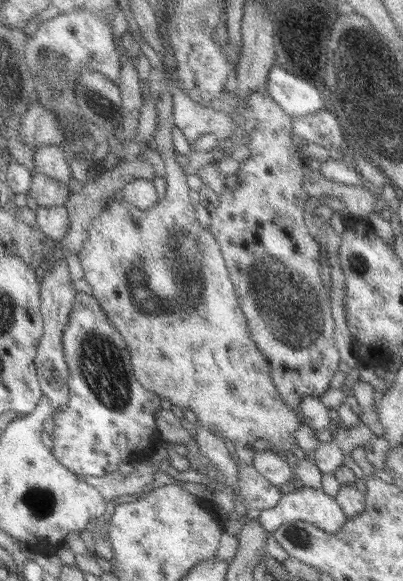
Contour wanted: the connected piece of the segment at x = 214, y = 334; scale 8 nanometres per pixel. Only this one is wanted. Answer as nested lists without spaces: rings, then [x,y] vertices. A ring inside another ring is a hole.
[[[156,73],[150,76],[148,82],[148,93],[153,100],[155,110],[158,110],[158,123],[156,127],[153,141],[156,145],[157,153],[163,161],[165,167],[165,174],[163,175],[166,181],[165,193],[162,200],[157,200],[155,205],[149,209],[136,209],[123,200],[115,199],[109,200],[104,209],[98,213],[96,217],[88,226],[86,230],[86,237],[82,249],[77,253],[79,263],[82,269],[82,279],[90,285],[91,296],[98,302],[114,329],[121,335],[127,353],[130,357],[131,372],[136,378],[136,381],[143,386],[144,389],[155,393],[159,399],[166,399],[168,403],[176,405],[180,409],[188,409],[190,413],[194,413],[194,417],[200,421],[200,425],[206,431],[216,431],[219,435],[230,441],[232,445],[242,445],[244,448],[251,448],[255,439],[262,439],[266,441],[266,445],[274,449],[273,453],[282,455],[283,453],[290,453],[291,449],[297,447],[296,438],[294,437],[295,429],[302,425],[300,414],[297,414],[289,405],[283,402],[280,394],[277,392],[275,385],[272,383],[269,364],[266,359],[262,359],[262,353],[256,349],[256,344],[251,340],[244,314],[239,308],[234,288],[226,271],[225,263],[223,262],[218,244],[208,229],[200,227],[196,222],[193,205],[190,204],[188,198],[188,186],[186,185],[186,178],[183,174],[183,169],[176,163],[176,152],[171,143],[170,130],[173,126],[173,111],[171,94],[166,85],[162,83],[162,79],[158,79]]]

